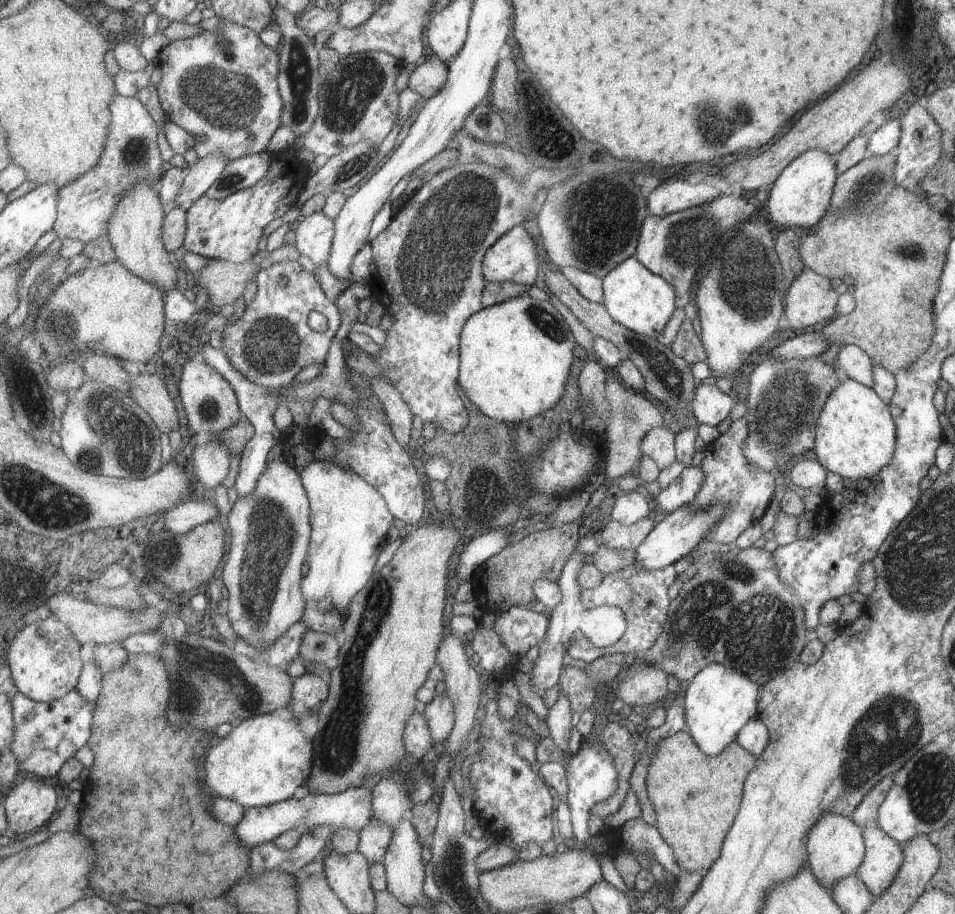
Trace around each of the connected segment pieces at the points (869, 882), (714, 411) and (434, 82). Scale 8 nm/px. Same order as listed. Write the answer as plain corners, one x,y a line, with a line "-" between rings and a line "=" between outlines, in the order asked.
867,826
865,858
855,876
867,886
873,898
877,898
893,884
903,858
903,850
893,838
889,838
879,826
=
705,382
705,384
701,384
697,388
693,414
697,416
699,424
717,426
729,416
733,406
735,406
735,398
733,396
723,394
717,386
=
439,58
425,62
423,66
417,66
409,78
409,90
417,92
423,98
435,98
449,80
449,66
441,62

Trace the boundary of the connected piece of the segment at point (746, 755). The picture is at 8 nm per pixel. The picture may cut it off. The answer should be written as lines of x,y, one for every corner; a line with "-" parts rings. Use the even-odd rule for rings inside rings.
687,730
665,738
661,742
657,742
657,752
655,758
649,766
649,798
653,802
653,806
657,808
657,828
663,834
665,842
675,848
675,856
677,862
681,864
681,868
689,874
703,874
707,876
709,870
713,868
713,864
721,858
723,848
725,848
725,838
737,818
737,812
741,808
741,796
743,796
743,782
747,778
747,774
757,766
755,756
745,750
743,746
739,746
735,740
727,746
727,750
723,754
709,756
701,750
701,746
695,742
693,734
689,734

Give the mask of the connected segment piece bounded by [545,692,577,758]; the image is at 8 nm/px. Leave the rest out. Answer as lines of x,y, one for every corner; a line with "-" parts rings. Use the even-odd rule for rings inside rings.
563,692
559,694
557,702
549,708
547,714
547,728
549,728
549,736
557,742
557,746
561,750
565,750
569,754
569,758
573,758
573,754
577,752
577,746
571,744
569,736
573,736
573,702
569,700
569,696
563,696

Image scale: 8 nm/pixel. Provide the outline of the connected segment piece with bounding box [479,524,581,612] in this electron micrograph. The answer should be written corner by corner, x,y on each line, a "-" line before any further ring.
567,524
561,528
535,532
535,534
525,536
515,546
507,546
503,552
499,552
497,556
493,556
487,562
487,588
485,588
485,566
481,568
481,576
479,576
481,590
485,590
485,594
489,594
493,598
499,598
499,602
503,600
505,604
499,606
499,608
503,608
503,612
507,612
507,608
513,608
513,604
521,604
525,608
527,604
537,602
533,586
539,580
557,582
561,578
561,574
565,572
569,558
573,558
573,550
581,538
579,526
581,524

